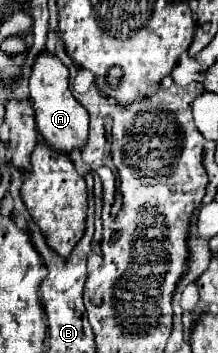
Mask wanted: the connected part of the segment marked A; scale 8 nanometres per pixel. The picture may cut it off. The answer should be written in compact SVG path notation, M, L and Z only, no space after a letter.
M44 51L36 57L30 73L30 99L36 111L36 125L46 143L66 153L74 147L82 147L88 139L88 111L70 93L68 79L68 69L56 55Z

